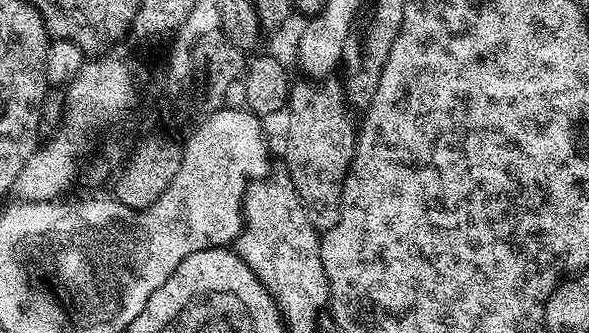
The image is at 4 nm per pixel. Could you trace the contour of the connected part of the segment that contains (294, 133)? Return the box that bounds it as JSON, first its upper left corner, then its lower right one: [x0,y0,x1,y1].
[284,78,358,233]

